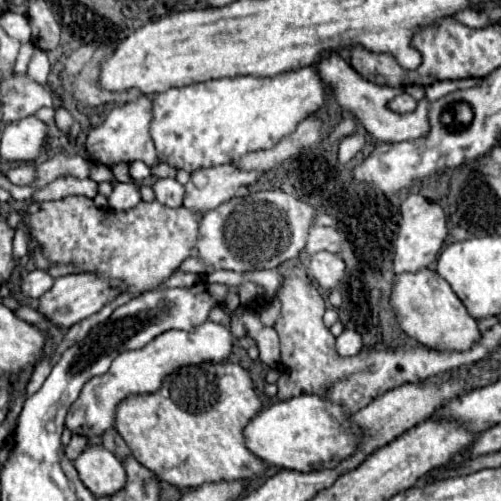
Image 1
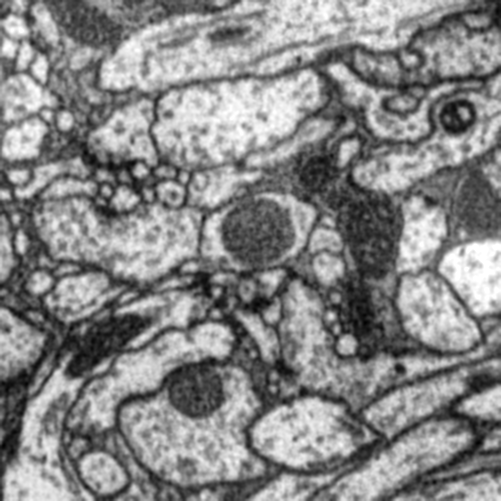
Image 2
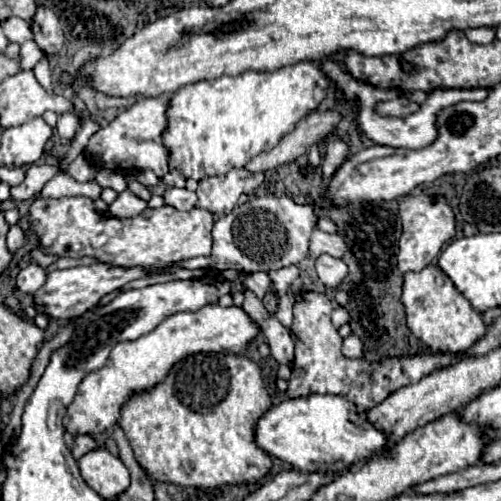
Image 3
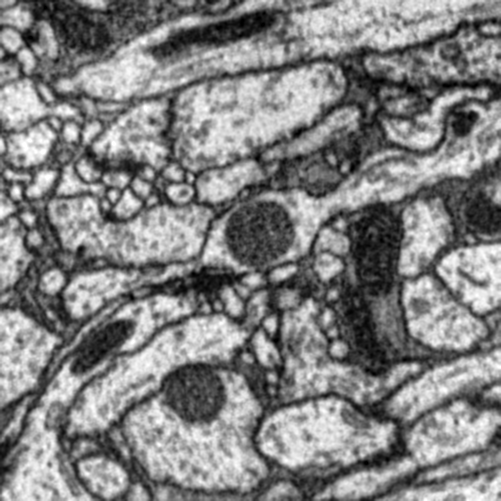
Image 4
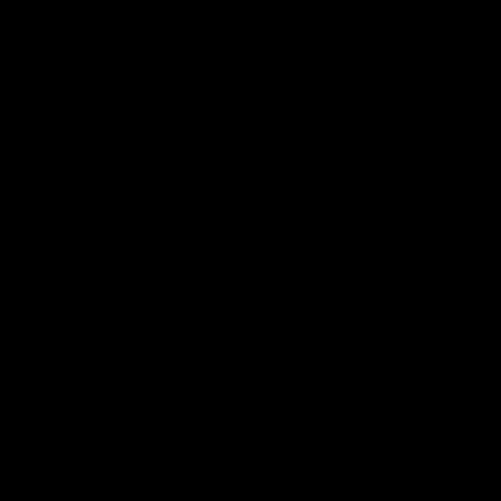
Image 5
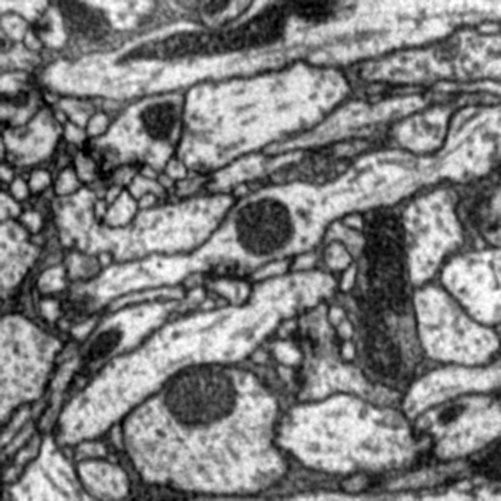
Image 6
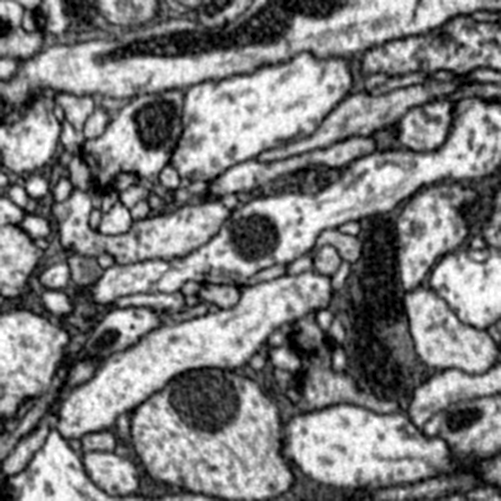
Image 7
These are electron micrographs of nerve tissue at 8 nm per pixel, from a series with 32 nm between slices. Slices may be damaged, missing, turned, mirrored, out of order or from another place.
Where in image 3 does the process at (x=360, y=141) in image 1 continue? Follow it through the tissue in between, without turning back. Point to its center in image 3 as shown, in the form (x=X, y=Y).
(x=338, y=151)

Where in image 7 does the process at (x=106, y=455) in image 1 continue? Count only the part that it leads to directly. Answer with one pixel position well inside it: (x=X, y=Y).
(x=115, y=476)

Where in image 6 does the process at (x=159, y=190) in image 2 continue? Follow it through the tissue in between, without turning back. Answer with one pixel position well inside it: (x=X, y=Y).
(x=185, y=188)

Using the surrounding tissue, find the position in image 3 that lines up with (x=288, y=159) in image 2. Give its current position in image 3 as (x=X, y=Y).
(x=278, y=163)

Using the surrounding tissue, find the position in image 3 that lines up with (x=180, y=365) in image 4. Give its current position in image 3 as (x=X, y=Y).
(x=192, y=352)

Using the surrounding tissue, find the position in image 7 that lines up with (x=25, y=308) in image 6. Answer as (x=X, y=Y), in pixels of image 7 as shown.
(x=27, y=302)

